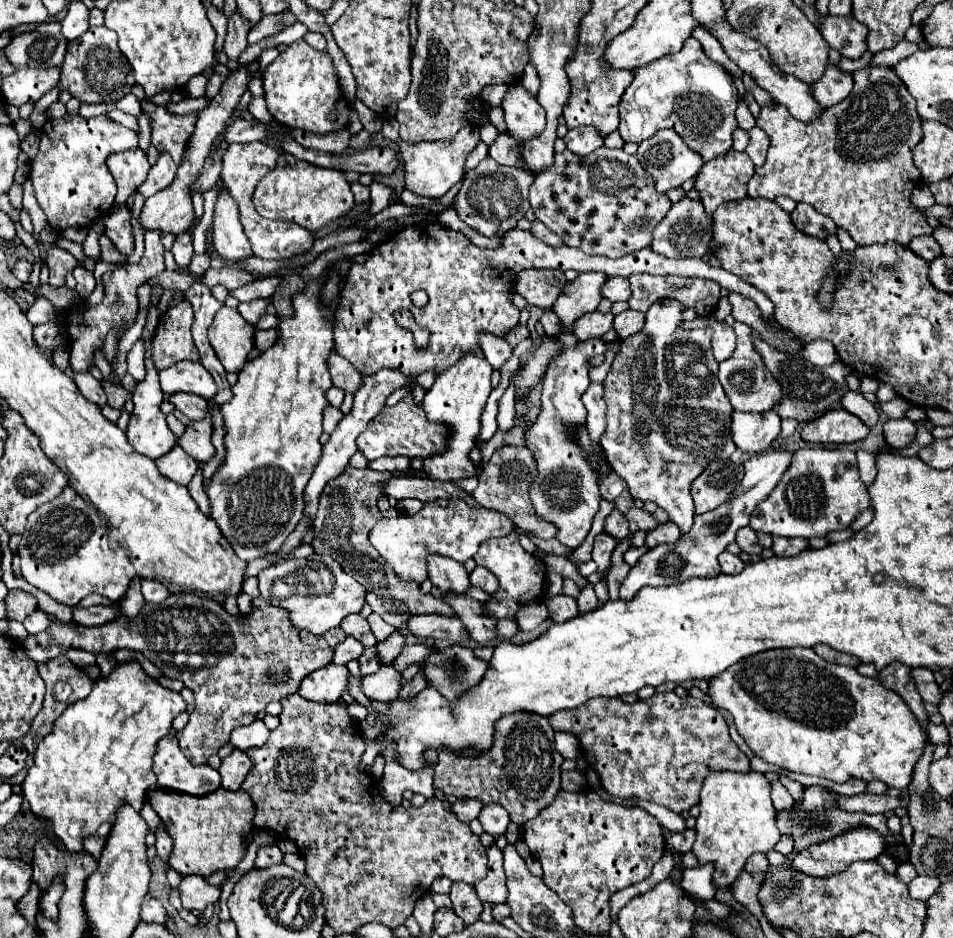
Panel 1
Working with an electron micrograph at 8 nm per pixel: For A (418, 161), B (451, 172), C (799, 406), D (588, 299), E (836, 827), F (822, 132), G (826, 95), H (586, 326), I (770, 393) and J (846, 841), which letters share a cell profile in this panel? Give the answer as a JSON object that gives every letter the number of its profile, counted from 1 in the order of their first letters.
{"A":1,"B":1,"C":2,"D":3,"E":4,"F":5,"G":6,"H":7,"I":8,"J":9}

